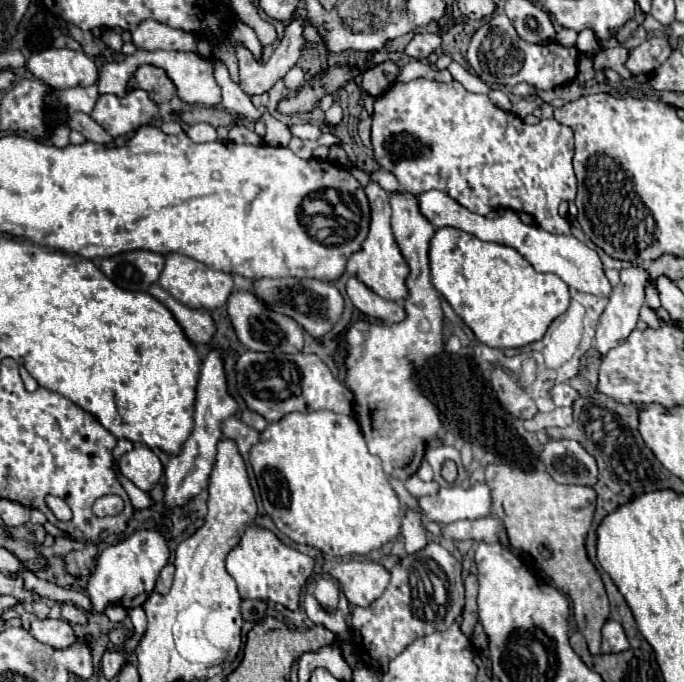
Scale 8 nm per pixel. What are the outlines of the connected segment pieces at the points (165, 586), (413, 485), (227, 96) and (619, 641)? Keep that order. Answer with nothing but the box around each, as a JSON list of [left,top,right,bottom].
[[156,564,174,594],[404,474,440,496],[214,64,262,120],[602,620,628,652]]

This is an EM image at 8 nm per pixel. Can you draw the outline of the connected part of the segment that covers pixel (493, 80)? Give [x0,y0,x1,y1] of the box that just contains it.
[466,14,580,90]

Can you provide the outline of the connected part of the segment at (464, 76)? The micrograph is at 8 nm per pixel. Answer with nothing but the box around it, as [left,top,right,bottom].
[448,62,490,94]

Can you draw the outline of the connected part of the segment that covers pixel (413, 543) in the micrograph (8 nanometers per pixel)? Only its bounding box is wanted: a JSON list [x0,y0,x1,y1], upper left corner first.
[402,510,428,554]

